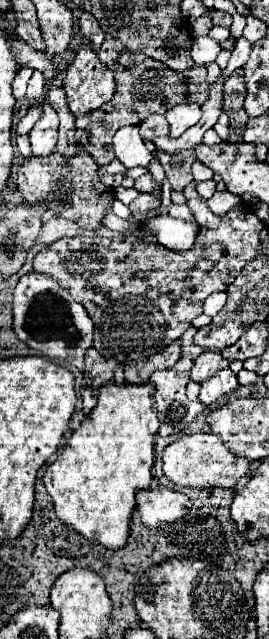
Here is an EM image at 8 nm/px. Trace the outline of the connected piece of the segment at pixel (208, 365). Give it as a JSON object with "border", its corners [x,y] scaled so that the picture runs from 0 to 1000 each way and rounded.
{"border":[[[762,548],[732,563],[725,563],[725,573],[710,579],[710,595],[717,598],[755,598],[770,595],[777,588],[792,588],[807,579],[822,576],[851,576],[851,563],[836,563],[822,557],[822,551],[784,551],[784,548]]]}

